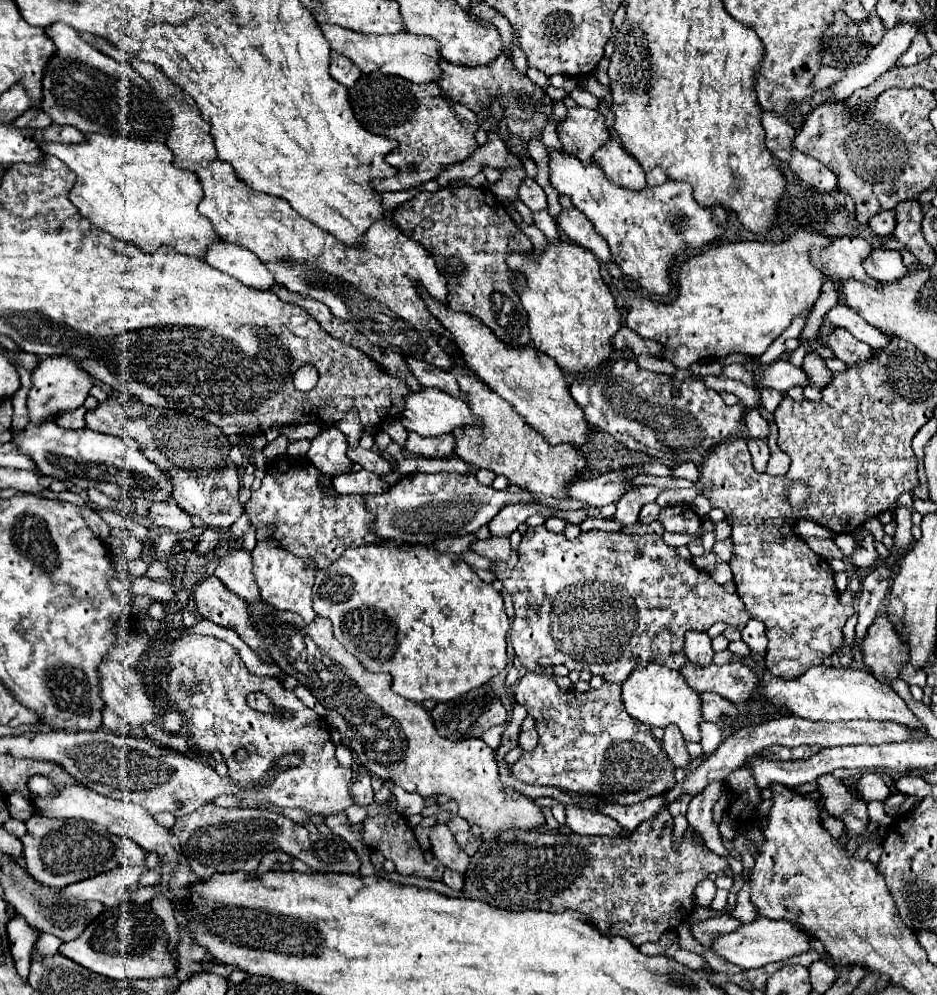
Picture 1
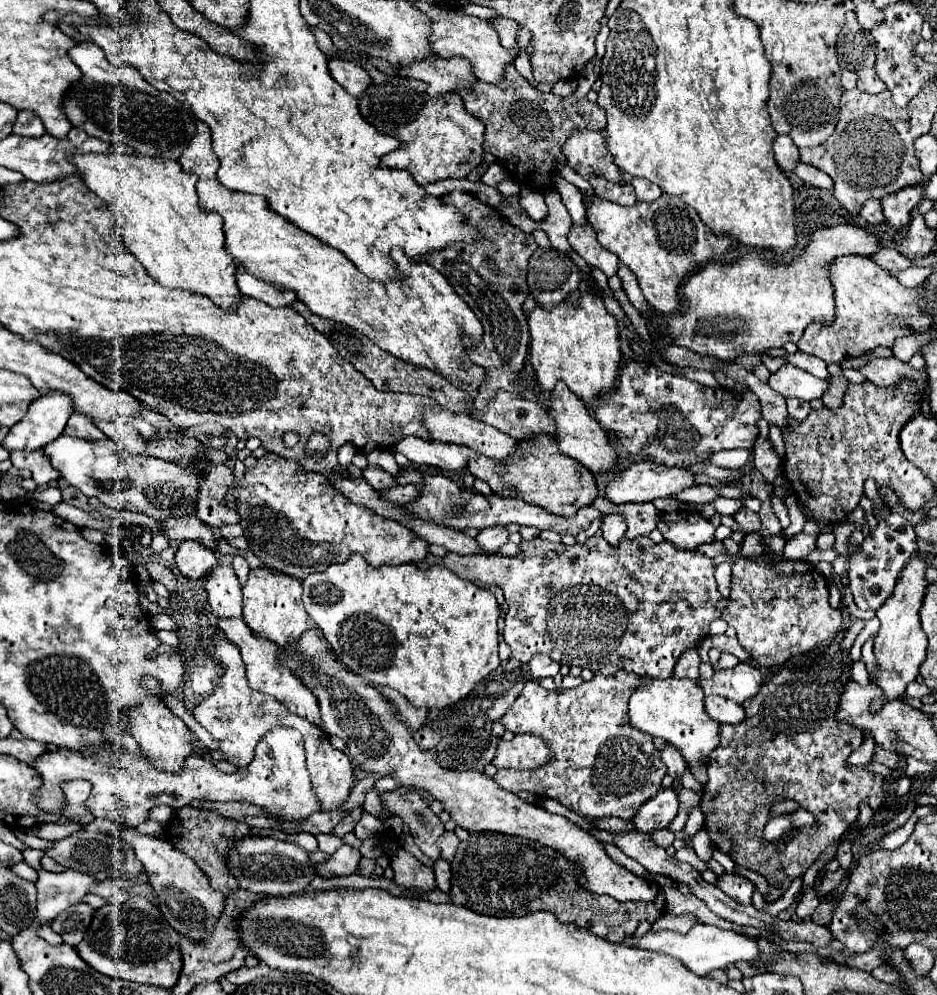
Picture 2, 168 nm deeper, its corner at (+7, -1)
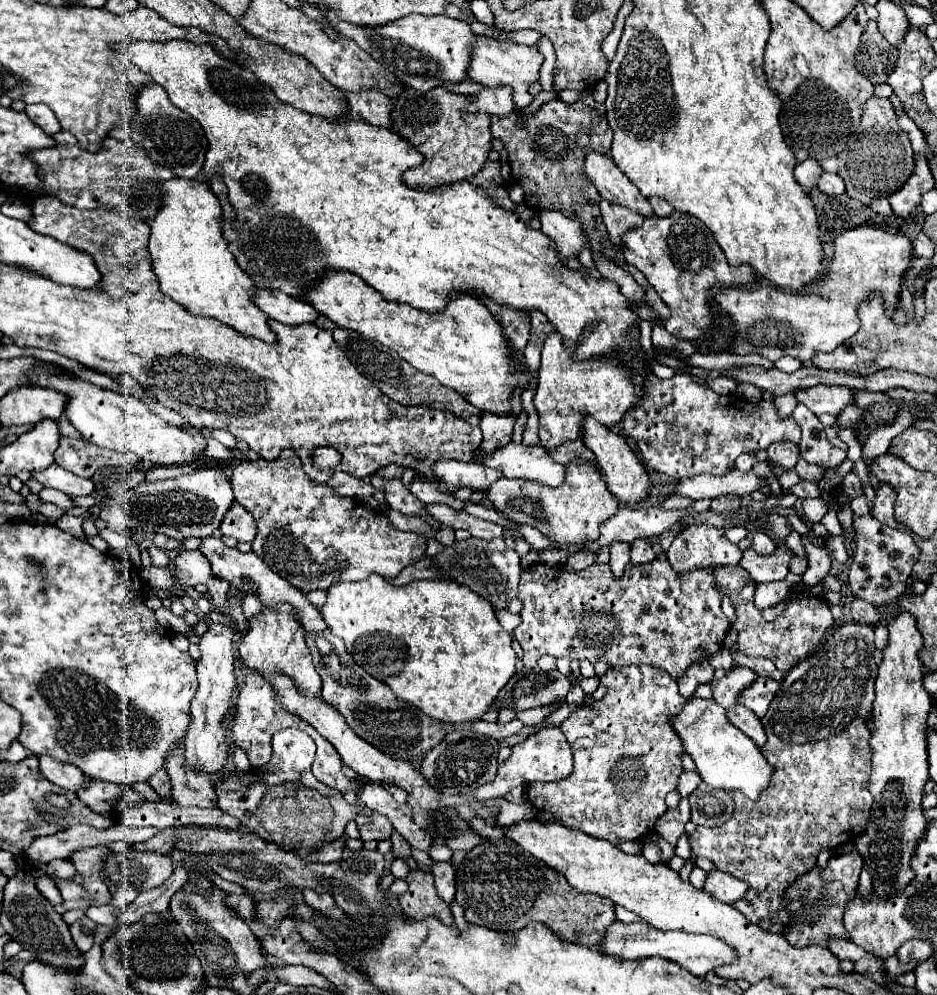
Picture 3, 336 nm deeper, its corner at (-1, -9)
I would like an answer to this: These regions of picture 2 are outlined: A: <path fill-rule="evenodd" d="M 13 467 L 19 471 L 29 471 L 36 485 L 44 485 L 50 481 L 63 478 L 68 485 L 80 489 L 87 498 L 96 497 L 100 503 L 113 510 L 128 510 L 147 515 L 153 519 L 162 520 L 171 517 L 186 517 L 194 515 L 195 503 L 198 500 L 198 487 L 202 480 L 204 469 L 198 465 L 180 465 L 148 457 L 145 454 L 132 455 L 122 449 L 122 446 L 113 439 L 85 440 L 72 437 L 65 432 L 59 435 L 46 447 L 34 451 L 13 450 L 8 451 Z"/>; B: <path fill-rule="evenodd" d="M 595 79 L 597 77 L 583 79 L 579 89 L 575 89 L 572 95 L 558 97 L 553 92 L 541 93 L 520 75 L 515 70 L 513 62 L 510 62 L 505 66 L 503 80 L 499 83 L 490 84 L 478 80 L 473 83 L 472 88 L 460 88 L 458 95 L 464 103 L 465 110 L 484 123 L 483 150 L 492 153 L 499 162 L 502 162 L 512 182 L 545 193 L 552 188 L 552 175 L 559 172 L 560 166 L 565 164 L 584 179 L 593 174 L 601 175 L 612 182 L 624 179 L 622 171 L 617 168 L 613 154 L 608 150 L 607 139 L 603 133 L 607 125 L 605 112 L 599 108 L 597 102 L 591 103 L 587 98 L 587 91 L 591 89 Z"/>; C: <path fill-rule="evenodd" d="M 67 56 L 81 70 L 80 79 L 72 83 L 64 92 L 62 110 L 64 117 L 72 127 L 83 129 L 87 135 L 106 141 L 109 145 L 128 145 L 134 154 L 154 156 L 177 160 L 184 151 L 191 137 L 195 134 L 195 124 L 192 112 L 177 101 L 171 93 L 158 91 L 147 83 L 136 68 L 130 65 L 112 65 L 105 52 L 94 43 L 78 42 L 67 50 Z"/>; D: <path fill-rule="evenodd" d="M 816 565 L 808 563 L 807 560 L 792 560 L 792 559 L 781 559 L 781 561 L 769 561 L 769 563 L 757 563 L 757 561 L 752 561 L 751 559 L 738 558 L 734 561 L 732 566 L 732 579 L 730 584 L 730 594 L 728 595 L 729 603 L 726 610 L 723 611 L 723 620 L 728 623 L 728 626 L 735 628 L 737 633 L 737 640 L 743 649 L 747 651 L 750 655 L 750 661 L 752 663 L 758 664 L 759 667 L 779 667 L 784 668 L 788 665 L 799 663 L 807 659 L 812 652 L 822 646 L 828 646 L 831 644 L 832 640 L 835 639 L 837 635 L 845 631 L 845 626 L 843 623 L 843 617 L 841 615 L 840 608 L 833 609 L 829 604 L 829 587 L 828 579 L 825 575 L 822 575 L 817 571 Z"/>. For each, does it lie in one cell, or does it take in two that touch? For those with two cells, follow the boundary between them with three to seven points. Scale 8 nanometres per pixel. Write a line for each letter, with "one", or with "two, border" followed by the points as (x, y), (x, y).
A: two, border (42, 449), (42, 453), (48, 462), (61, 477)
B: two, border (602, 132), (587, 127), (575, 128), (560, 147), (566, 163)
C: one
D: one

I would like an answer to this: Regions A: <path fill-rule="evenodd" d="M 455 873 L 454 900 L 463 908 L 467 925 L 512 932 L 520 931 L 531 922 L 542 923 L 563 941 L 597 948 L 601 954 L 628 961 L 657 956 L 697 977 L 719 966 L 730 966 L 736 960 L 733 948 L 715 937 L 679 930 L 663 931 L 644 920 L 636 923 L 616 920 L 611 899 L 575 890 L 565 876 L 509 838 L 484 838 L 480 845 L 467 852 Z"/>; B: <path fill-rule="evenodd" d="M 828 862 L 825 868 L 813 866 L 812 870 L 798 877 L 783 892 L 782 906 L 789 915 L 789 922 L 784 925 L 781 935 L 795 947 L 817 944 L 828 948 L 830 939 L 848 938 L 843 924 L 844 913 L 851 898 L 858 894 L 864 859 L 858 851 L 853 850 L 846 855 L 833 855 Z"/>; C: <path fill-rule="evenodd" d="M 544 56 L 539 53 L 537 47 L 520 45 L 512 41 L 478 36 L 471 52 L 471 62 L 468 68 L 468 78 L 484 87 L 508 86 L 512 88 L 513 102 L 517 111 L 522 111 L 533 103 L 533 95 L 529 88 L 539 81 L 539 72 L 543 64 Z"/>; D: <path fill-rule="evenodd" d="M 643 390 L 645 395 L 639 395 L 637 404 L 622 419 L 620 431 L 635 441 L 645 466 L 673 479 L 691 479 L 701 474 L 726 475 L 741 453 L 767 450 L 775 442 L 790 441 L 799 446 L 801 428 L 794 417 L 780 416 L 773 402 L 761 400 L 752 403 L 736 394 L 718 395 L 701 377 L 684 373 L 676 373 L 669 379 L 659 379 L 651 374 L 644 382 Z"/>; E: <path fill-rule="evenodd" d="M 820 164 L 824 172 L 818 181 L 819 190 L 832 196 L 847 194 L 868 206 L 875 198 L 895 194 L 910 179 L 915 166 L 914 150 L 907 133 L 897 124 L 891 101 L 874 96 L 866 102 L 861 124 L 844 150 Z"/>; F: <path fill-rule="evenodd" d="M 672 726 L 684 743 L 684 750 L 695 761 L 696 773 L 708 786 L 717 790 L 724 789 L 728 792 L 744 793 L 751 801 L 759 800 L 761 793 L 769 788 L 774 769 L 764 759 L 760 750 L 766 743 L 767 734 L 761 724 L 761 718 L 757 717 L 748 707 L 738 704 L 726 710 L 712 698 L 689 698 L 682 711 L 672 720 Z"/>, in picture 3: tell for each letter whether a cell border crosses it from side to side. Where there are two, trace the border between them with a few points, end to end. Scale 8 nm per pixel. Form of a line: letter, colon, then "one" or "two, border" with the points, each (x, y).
A: two, border (615, 919), (605, 929), (597, 947)
B: one
C: one
D: one
E: two, border (824, 172), (830, 171), (837, 174), (844, 182), (846, 193)
F: two, border (727, 710), (726, 718), (742, 730), (759, 748)

